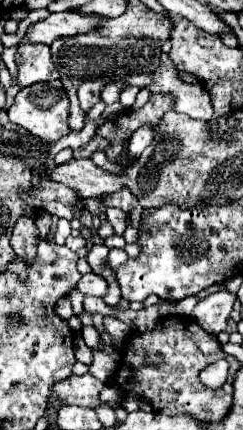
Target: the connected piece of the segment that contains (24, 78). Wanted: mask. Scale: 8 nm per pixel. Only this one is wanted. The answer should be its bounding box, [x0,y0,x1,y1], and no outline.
[17,44,57,86]

